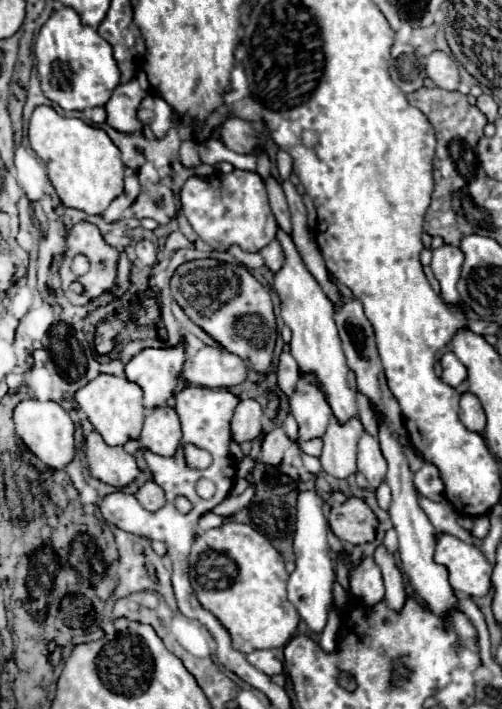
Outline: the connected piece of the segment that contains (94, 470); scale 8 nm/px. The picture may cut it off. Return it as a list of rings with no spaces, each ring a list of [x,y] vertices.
[[[92,431],[84,439],[84,451],[88,469],[94,479],[100,479],[114,487],[124,487],[140,473],[136,459],[124,451],[124,447],[110,447],[104,443],[100,433]]]

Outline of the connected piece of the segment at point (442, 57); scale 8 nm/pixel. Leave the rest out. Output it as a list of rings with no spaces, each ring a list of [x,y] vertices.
[[[434,51],[432,55],[428,55],[424,69],[426,69],[426,75],[436,83],[436,87],[446,89],[446,91],[458,89],[458,81],[460,81],[458,67],[454,59],[450,59],[446,53]]]

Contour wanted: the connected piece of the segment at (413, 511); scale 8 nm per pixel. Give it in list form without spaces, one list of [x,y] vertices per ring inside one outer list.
[[[380,423],[378,427],[378,439],[380,439],[380,447],[382,453],[388,461],[388,475],[386,475],[386,483],[392,489],[392,503],[390,503],[390,517],[394,523],[394,529],[398,533],[398,541],[400,541],[400,551],[398,551],[398,567],[400,571],[408,577],[408,583],[412,587],[412,595],[418,603],[422,603],[426,609],[430,609],[434,615],[438,615],[440,619],[448,619],[450,613],[454,613],[456,609],[460,609],[460,601],[454,593],[454,587],[448,581],[448,569],[440,563],[434,561],[434,549],[436,549],[436,529],[432,527],[430,519],[426,517],[426,513],[418,507],[418,495],[412,483],[412,471],[408,467],[408,461],[402,453],[400,443],[396,441],[396,437],[392,435],[388,423]]]

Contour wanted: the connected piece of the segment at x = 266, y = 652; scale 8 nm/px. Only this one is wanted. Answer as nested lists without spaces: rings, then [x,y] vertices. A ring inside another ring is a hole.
[[[260,649],[260,651],[254,651],[248,655],[248,661],[262,673],[274,677],[278,673],[284,673],[284,665],[282,661],[274,655],[274,651],[270,649]]]

